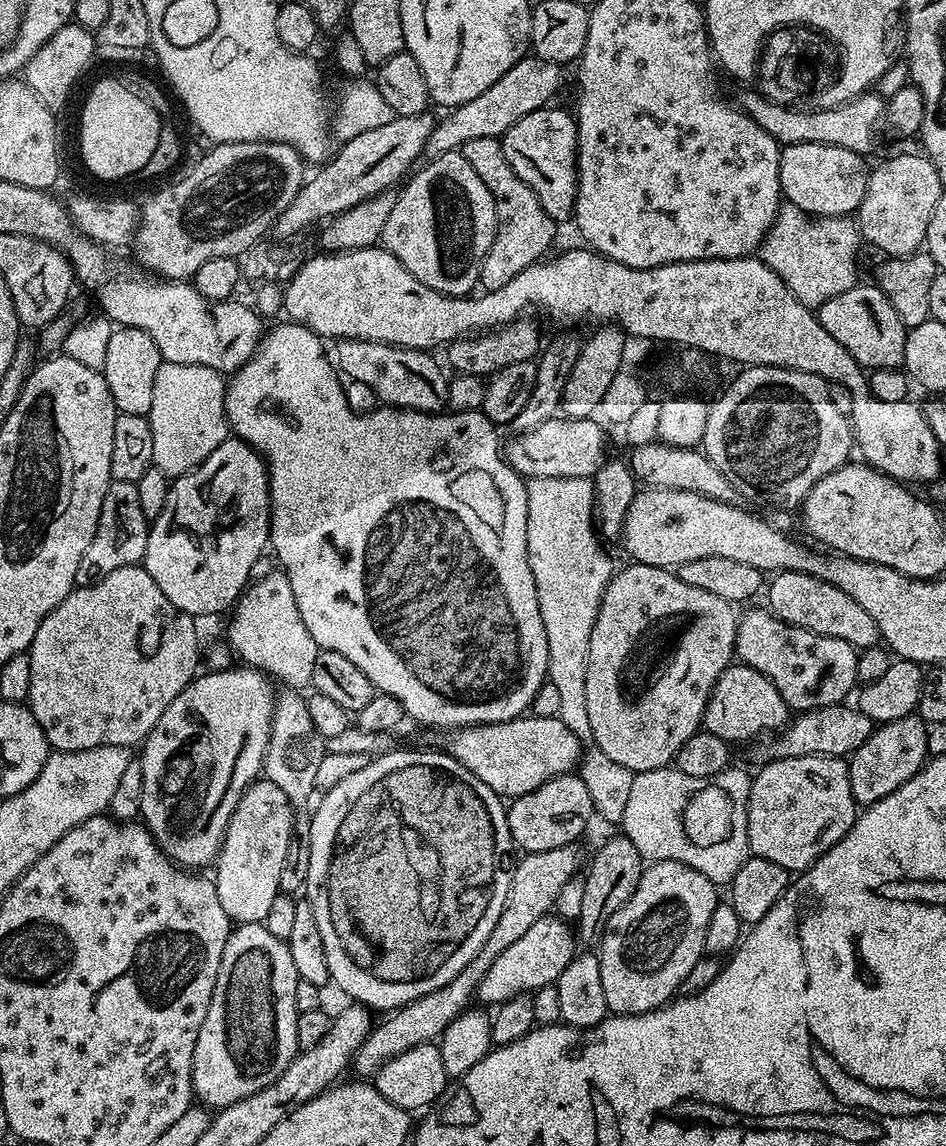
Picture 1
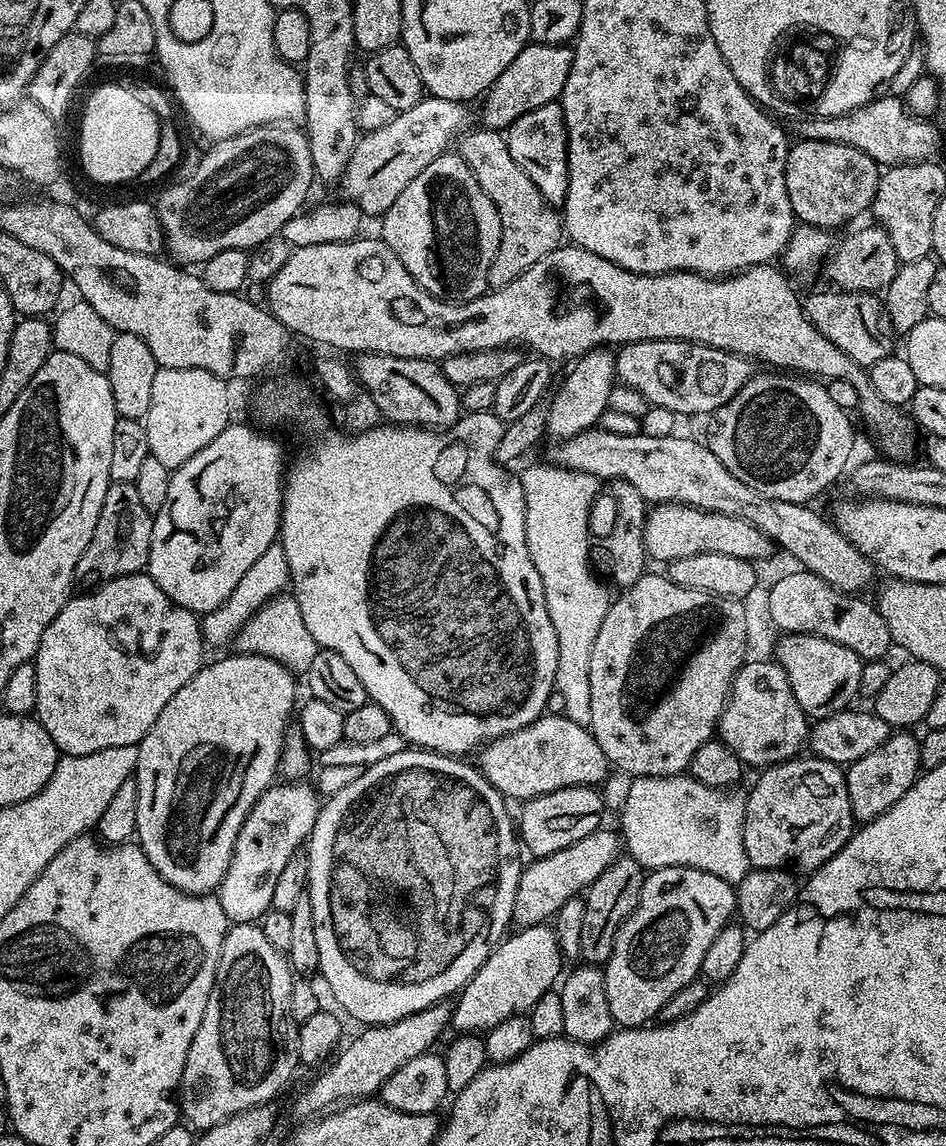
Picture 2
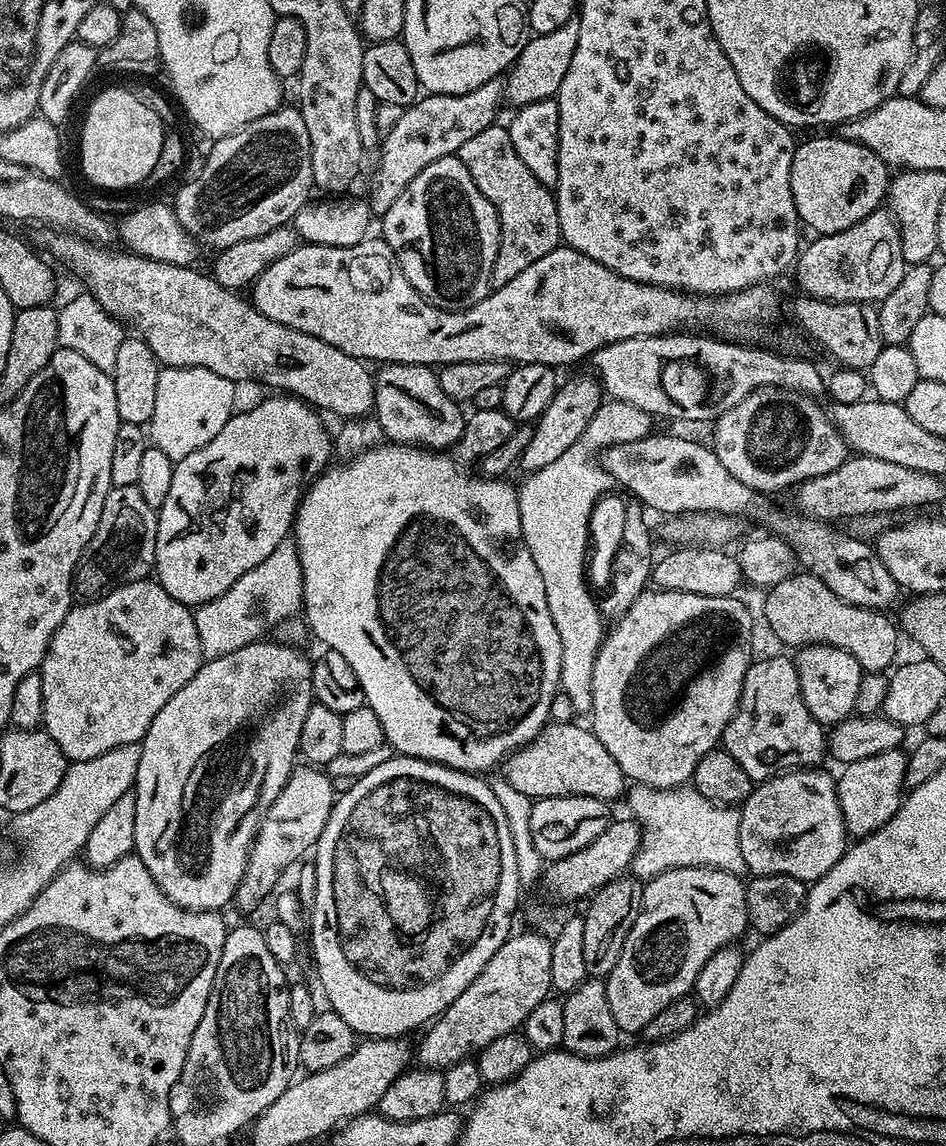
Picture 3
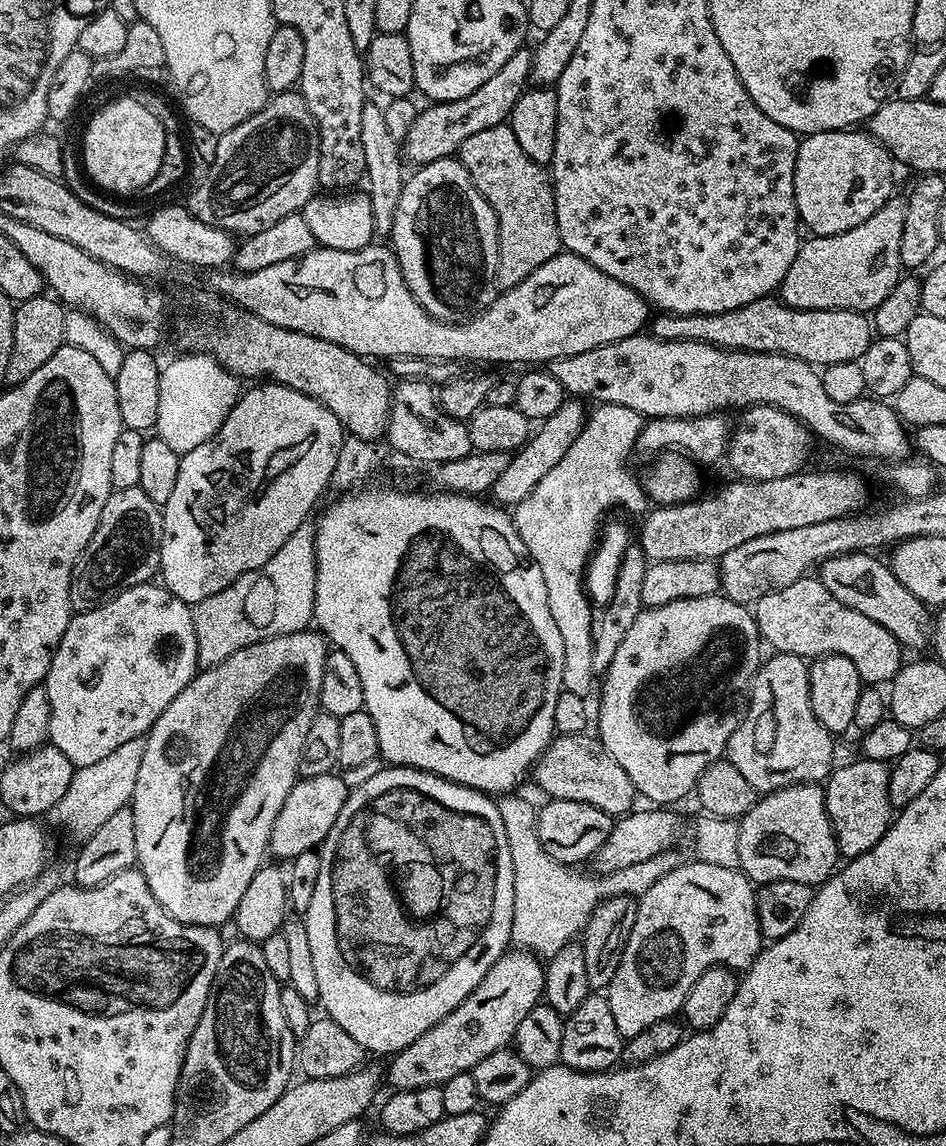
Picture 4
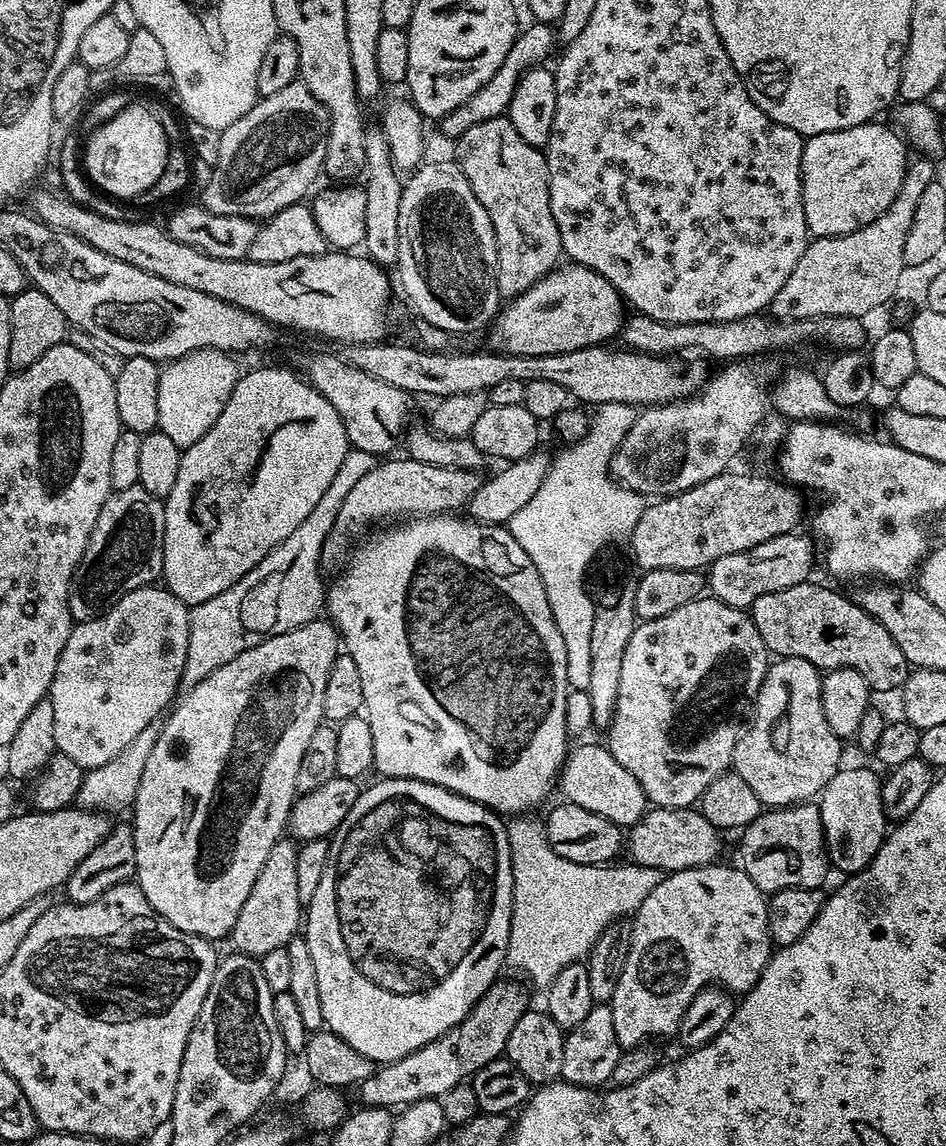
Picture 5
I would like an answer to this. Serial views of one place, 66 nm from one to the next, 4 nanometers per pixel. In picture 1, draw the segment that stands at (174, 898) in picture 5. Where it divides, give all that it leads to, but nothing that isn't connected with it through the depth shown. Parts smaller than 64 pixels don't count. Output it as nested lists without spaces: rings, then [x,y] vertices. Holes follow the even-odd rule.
[[[231,666],[220,671],[208,670],[205,673],[205,676],[200,674],[192,679],[184,687],[182,694],[178,694],[178,698],[174,698],[174,702],[170,702],[170,706],[166,706],[166,710],[162,710],[162,718],[158,718],[158,722],[150,730],[148,737],[142,742],[144,753],[139,753],[138,756],[142,766],[142,802],[140,803],[142,823],[148,829],[148,833],[156,839],[158,847],[168,855],[169,860],[185,870],[204,870],[207,864],[209,867],[219,856],[220,847],[226,834],[226,826],[230,822],[230,818],[234,814],[242,794],[246,791],[248,785],[261,775],[264,766],[264,756],[267,753],[267,744],[270,742],[272,715],[277,705],[277,693],[275,691],[272,692],[273,681],[257,668]]]

